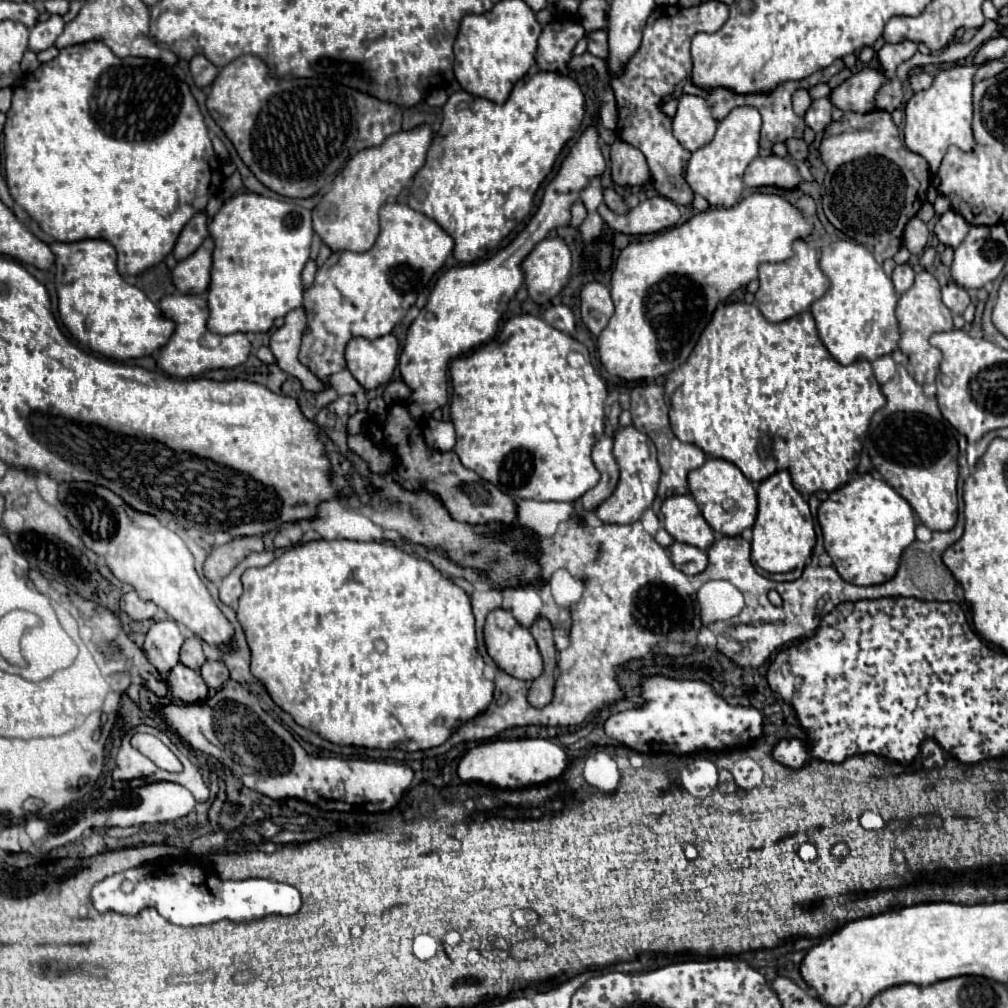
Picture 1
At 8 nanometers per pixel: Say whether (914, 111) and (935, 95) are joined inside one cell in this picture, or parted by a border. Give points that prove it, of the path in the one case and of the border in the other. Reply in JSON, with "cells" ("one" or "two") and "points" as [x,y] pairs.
{"cells":"one","points":[[925,104]]}

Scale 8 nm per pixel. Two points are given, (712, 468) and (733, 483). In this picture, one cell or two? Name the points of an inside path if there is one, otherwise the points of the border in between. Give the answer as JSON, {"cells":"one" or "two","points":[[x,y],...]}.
{"cells":"one","points":[[725,483]]}

